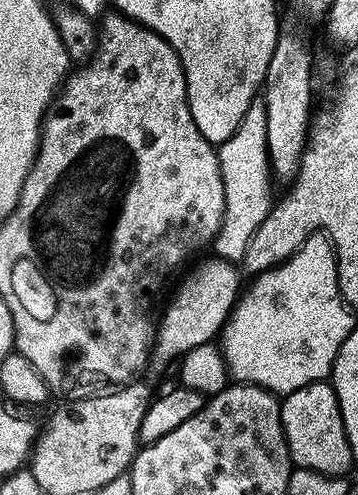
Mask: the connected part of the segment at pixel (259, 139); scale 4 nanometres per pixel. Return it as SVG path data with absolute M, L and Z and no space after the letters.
M255 99L243 117L238 130L226 142L216 149L220 163L220 175L224 183L224 199L226 214L222 220L223 238L233 233L249 234L258 226L258 185L266 185L272 181L270 156L266 146L266 102Z

